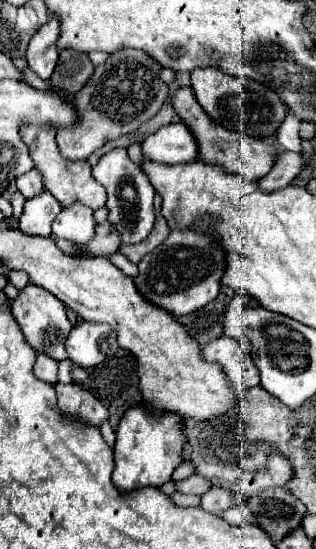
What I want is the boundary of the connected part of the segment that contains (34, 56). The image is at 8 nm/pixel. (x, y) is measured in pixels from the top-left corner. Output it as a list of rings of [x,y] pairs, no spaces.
[[[50,17],[42,29],[30,39],[30,45],[26,49],[26,61],[28,67],[44,81],[48,81],[54,73],[56,61],[58,61],[58,17]]]

